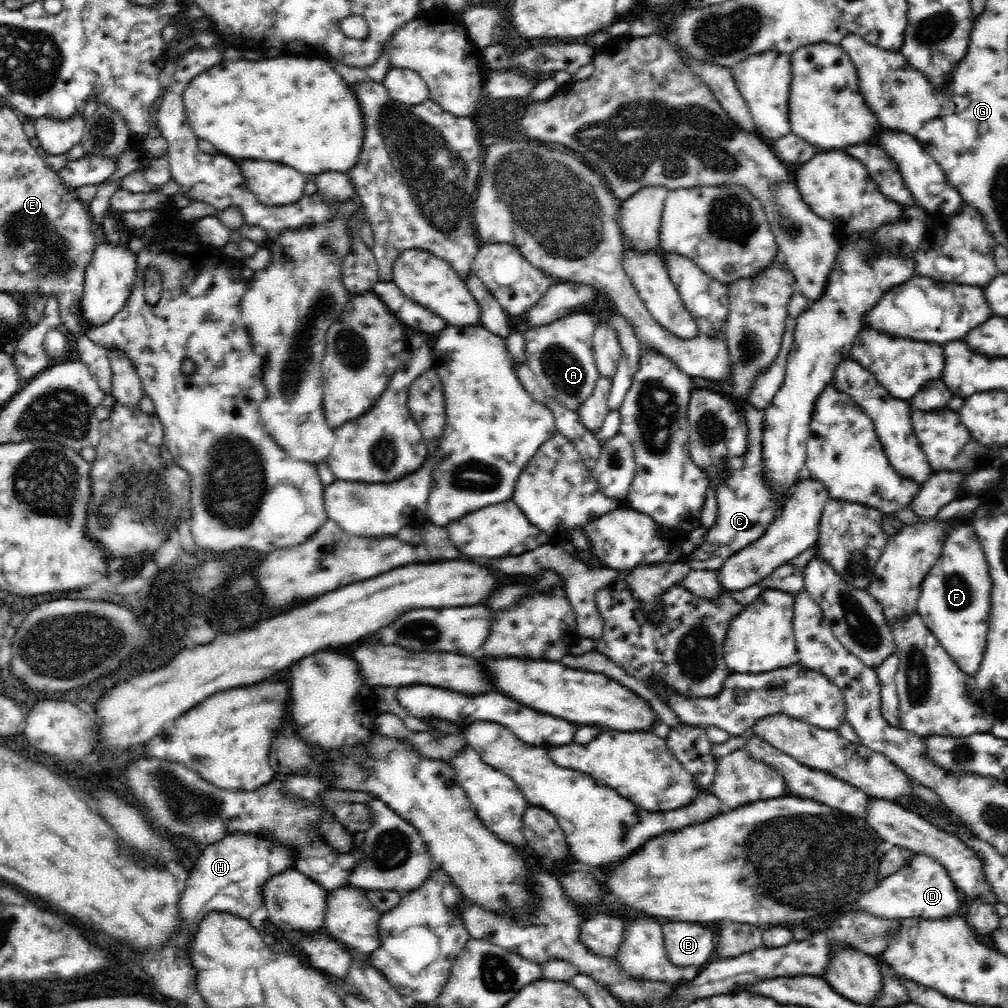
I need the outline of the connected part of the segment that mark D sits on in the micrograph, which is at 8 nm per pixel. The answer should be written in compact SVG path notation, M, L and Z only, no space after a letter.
M916 853L904 868L884 877L876 888L861 896L860 910L882 919L946 919L963 912L962 893L942 867L930 855Z

